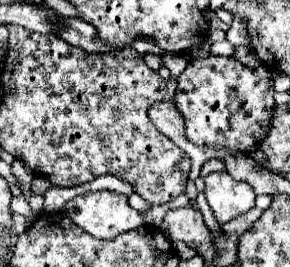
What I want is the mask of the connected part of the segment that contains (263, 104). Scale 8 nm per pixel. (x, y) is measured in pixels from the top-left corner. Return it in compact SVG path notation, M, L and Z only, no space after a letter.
M206 56L188 62L186 70L178 76L178 88L174 94L174 106L184 120L186 138L198 148L228 150L232 154L250 154L270 132L274 102L274 84L256 74L256 70L244 66L232 56Z

